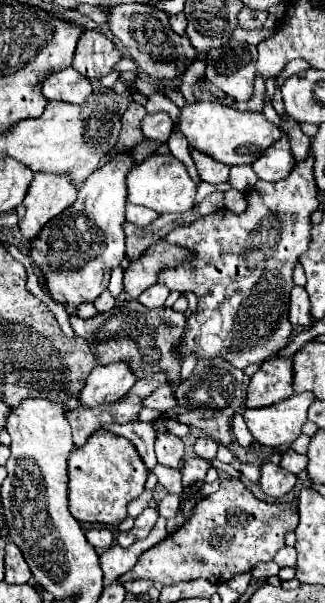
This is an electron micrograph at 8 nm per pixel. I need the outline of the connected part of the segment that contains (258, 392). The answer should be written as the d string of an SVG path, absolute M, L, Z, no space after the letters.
M270 358L264 360L260 370L252 376L248 384L246 406L264 408L292 396L292 360L290 358Z

